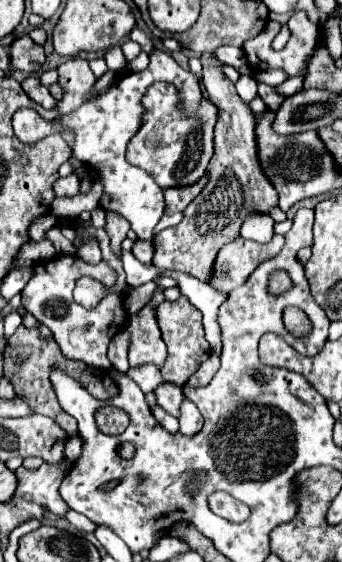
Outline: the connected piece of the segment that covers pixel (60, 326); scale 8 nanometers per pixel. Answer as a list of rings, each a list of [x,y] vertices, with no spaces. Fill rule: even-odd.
[[[56,256],[50,262],[42,262],[34,268],[34,274],[26,288],[22,290],[22,306],[34,314],[34,318],[48,326],[54,340],[58,342],[62,354],[72,360],[82,360],[94,368],[110,368],[108,360],[108,344],[112,340],[112,324],[118,328],[118,318],[126,318],[124,310],[124,294],[108,292],[108,296],[92,310],[76,304],[72,298],[72,290],[78,278],[92,276],[102,282],[106,288],[116,284],[116,272],[102,260],[98,264],[86,264],[78,256]]]

